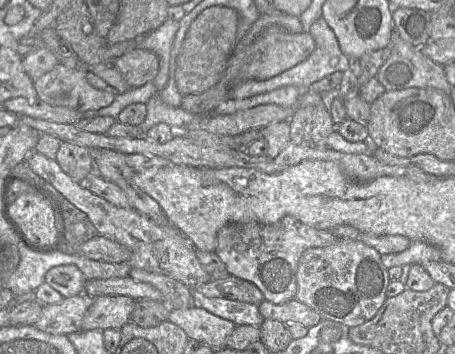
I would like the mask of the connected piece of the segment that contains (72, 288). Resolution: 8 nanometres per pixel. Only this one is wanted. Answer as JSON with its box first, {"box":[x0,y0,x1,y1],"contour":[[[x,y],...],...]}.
{"box":[44,264,86,298],"contour":[[[65,264],[48,270],[44,282],[67,298],[84,293],[86,280],[77,266]]]}

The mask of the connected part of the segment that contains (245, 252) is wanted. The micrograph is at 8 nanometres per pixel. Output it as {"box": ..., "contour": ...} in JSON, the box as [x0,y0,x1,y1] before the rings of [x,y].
{"box":[215,215,338,304],"contour":[[[289,215],[273,224],[229,223],[219,229],[215,252],[230,275],[254,283],[266,300],[281,304],[295,298],[297,268],[302,253],[313,247],[326,247],[338,238],[330,230],[317,229]]]}

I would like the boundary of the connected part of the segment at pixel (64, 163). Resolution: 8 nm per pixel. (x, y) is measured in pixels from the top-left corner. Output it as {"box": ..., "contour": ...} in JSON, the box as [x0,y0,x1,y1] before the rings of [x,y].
{"box":[56,142,93,182],"contour":[[[62,142],[56,155],[57,163],[75,182],[84,180],[93,171],[93,158],[87,147]]]}

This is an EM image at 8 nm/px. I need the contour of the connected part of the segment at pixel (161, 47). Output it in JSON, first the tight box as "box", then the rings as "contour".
{"box":[133,18,179,92],"contour":[[[168,18],[154,31],[133,39],[138,48],[150,50],[159,58],[159,71],[153,79],[158,92],[165,87],[169,79],[170,53],[179,26],[178,21]]]}

